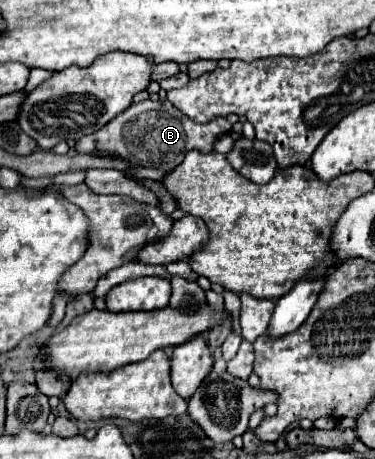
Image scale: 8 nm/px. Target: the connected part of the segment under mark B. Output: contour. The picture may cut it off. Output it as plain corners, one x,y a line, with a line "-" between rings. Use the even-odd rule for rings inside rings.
167,99
163,101
143,101
133,103
125,109
117,119
109,121
99,131
77,139
77,153
93,153
93,151
109,151
139,167
157,167
163,171
175,169
189,151
197,149
201,153
211,153
215,139
231,129
231,123
225,117
215,117
207,123
195,123
179,109
175,109

